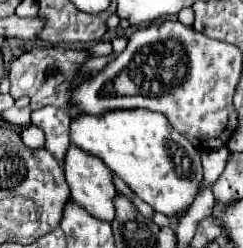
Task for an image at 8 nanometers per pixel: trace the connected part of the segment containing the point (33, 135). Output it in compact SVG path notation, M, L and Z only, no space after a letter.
M27 126L27 128L23 128L21 138L23 138L23 144L25 144L27 148L31 148L31 150L39 150L39 148L45 146L45 134L43 134L41 128L37 128L37 126Z

